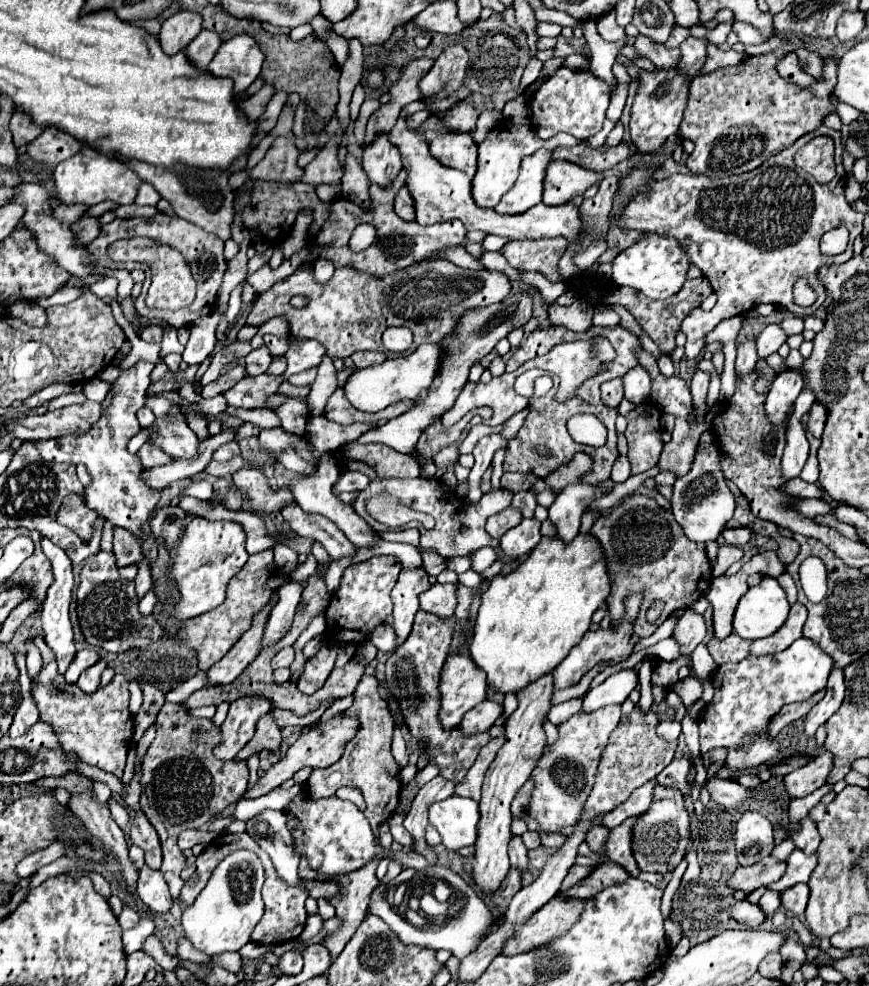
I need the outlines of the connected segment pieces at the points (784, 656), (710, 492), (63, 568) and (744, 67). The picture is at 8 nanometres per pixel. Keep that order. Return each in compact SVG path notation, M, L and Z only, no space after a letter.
M806 638L796 640L784 652L772 656L748 656L742 662L726 662L712 676L714 698L706 704L700 724L700 752L704 768L712 764L710 750L726 748L728 756L722 768L730 772L750 770L764 764L772 764L780 752L780 744L770 738L768 724L780 712L782 706L808 700L818 690L826 688L832 662Z
M706 430L706 434L702 434L692 468L684 476L680 476L672 488L674 488L674 494L670 500L672 514L674 514L676 522L682 526L684 534L692 542L716 540L720 536L720 532L724 530L726 522L734 514L734 496L726 486L726 478L720 474L718 444L716 444L712 430Z
M42 538L42 550L50 558L54 566L54 582L46 592L44 604L42 604L42 622L44 622L44 640L46 644L54 650L56 662L58 662L58 672L64 674L70 666L70 662L76 656L76 646L74 646L74 636L72 636L72 624L68 616L68 606L70 606L70 596L72 596L72 586L74 586L74 576L72 576L72 562L66 558L66 552L58 546L54 546L48 538Z
M782 36L784 46L768 52L768 54L760 54L760 56L748 56L746 60L742 60L736 66L726 66L726 68L718 68L712 74L706 76L698 76L692 80L690 84L690 96L688 96L688 104L684 108L684 118L680 124L680 134L684 138L692 138L694 142L694 152L688 156L686 166L690 172L694 174L704 174L710 178L720 178L722 174L742 174L742 172L750 172L754 168L758 168L762 162L766 162L770 156L782 152L784 148L792 146L800 136L816 130L822 126L822 120L836 112L834 104L830 102L830 92L834 88L836 82L836 60L834 58L826 58L824 60L824 72L822 72L822 80L816 80L812 86L802 88L798 84L792 84L788 80L784 80L778 72L776 72L776 64L790 52L796 52L798 48L806 46L804 40L800 40L798 36Z

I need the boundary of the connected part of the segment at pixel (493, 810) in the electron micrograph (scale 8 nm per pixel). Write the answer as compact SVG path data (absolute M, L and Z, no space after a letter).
M552 674L542 676L540 682L530 684L526 690L518 692L520 706L512 712L512 716L506 720L506 742L498 750L494 762L490 764L486 772L486 780L482 786L482 798L480 798L480 822L478 822L478 838L474 844L474 864L472 864L472 880L482 890L484 896L494 894L502 880L508 874L508 840L512 838L510 832L510 804L514 800L514 794L518 788L530 778L530 772L534 770L534 762L542 754L546 746L546 734L542 728L542 722L546 720L546 714L550 710L550 698L552 698L554 686L552 686Z

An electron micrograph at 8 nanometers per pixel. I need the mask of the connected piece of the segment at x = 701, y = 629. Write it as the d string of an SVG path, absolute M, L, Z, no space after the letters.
M690 610L684 612L684 616L676 622L672 632L672 638L680 644L680 656L690 656L692 650L704 640L704 636L706 636L704 618Z

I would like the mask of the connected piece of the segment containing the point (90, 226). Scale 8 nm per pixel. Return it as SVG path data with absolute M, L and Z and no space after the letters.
M82 218L82 220L74 222L72 226L74 226L74 234L76 234L78 242L82 242L82 244L90 244L100 232L98 218Z

